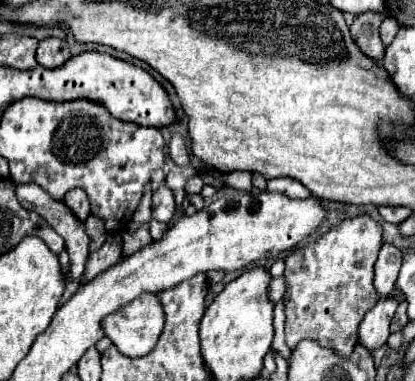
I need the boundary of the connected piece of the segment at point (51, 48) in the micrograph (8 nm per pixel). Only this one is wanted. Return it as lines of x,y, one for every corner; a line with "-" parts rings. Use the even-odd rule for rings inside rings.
47,37
47,39
39,41
39,47
37,47
37,63
39,65
43,65
47,69
57,69
69,57
71,57
71,53
69,53
69,45
65,39

